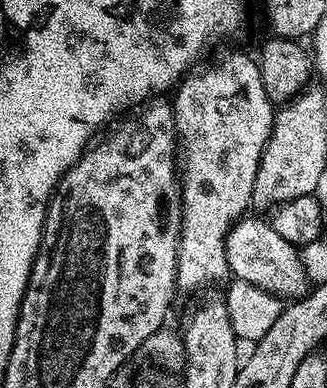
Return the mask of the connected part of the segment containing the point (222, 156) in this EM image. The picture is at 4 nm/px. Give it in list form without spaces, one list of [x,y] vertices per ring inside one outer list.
[[[221,50],[207,62],[190,70],[171,98],[173,129],[179,139],[181,242],[177,245],[177,284],[182,291],[230,277],[225,241],[233,223],[244,218],[250,209],[255,172],[259,172],[259,160],[271,136],[275,117],[275,105],[268,99],[260,68],[252,57],[249,59],[241,50]]]

